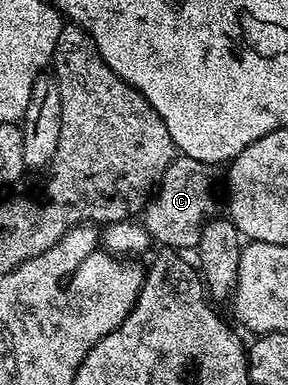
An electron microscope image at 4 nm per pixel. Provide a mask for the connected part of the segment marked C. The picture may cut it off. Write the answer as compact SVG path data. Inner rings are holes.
M177 155L170 167L166 167L154 196L142 210L142 226L153 242L169 245L172 251L195 250L199 246L200 232L212 209L212 184L216 181L216 173L212 169L215 168L209 162L183 155Z

